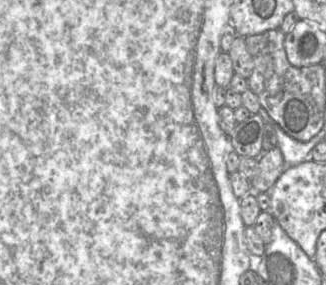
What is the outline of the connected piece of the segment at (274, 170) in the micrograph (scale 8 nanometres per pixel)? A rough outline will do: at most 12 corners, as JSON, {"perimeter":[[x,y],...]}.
{"perimeter":[[276,146],[257,159],[251,192],[270,192],[284,172]]}

